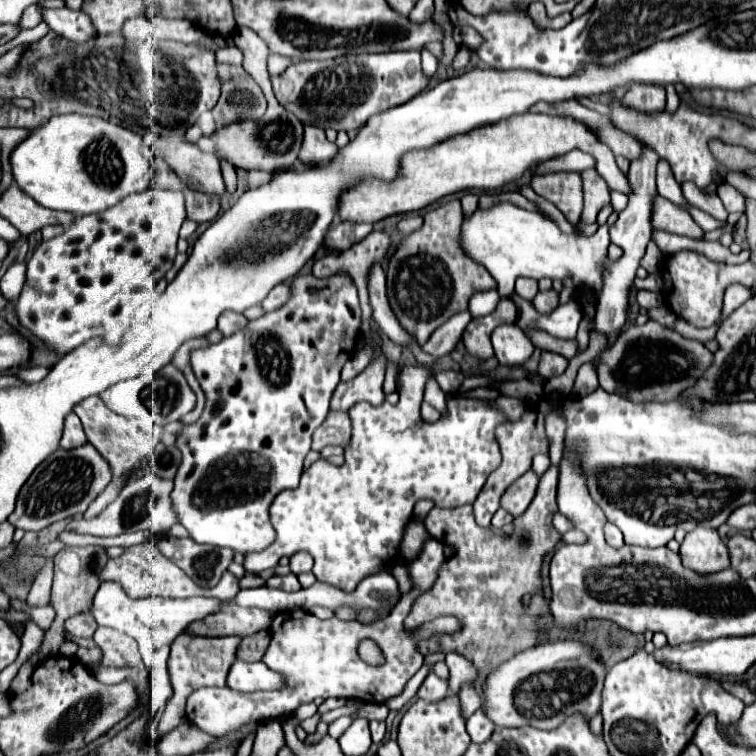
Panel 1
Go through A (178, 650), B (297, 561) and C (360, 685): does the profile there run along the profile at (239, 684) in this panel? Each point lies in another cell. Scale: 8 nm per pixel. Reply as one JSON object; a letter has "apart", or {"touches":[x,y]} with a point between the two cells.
{"A":{"touches":[228,671]},"B":"apart","C":{"touches":[260,691]}}

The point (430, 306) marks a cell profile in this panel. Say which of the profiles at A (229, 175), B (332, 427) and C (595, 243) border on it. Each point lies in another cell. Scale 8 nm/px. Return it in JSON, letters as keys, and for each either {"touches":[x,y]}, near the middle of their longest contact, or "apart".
{"A":"apart","B":"apart","C":{"touches":[473,258]}}

